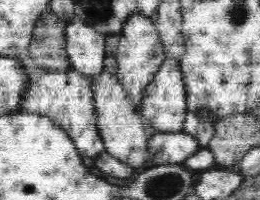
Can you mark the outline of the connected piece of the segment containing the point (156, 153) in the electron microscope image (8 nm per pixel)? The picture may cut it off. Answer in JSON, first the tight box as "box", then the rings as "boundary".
{"box":[147,130,200,165],"boundary":[[[183,130],[154,132],[147,141],[147,165],[182,164],[200,149],[197,139]]]}

